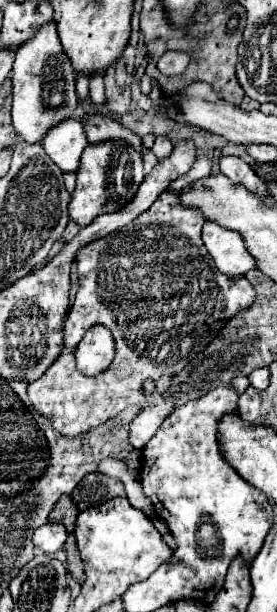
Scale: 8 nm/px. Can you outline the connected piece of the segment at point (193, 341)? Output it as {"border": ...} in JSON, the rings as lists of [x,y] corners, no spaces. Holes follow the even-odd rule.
{"border":[[[166,190],[130,228],[116,230],[76,252],[80,286],[64,324],[64,350],[42,378],[28,384],[34,410],[48,418],[56,432],[74,438],[124,408],[138,406],[129,441],[138,450],[144,448],[174,410],[176,392],[170,380],[222,332],[228,318],[254,304],[256,292],[246,278],[228,278],[216,270],[200,240],[204,222],[198,208],[180,202],[180,192]],[[168,290],[170,298],[166,298]],[[94,324],[104,324],[116,334],[116,358],[106,372],[88,378],[76,370],[72,350],[82,332]],[[146,378],[156,382],[156,392],[150,398],[140,392]]]}

